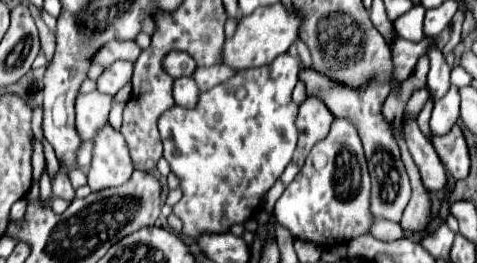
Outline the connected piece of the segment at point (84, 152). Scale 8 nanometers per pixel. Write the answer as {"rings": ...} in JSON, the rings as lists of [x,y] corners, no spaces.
{"rings":[[[81,143],[79,147],[79,169],[83,169],[83,173],[87,173],[87,167],[89,167],[89,161],[91,161],[91,143]]]}

